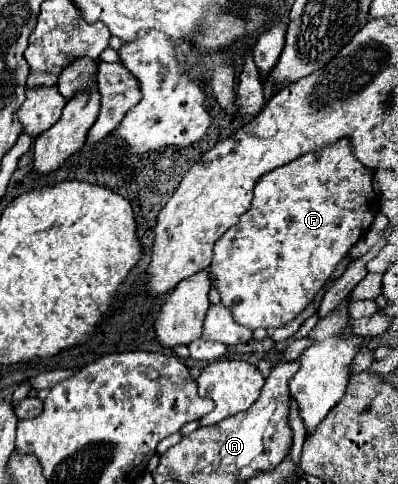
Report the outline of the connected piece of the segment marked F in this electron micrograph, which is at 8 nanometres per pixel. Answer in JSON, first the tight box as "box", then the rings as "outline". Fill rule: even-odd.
{"box":[209,141,379,329],"outline":[[[337,141],[293,159],[257,181],[251,209],[241,215],[237,225],[221,235],[209,267],[217,277],[221,303],[233,311],[237,323],[251,329],[279,327],[297,317],[313,301],[337,263],[367,233],[379,211],[371,179],[373,171],[353,157],[349,141]]]}

